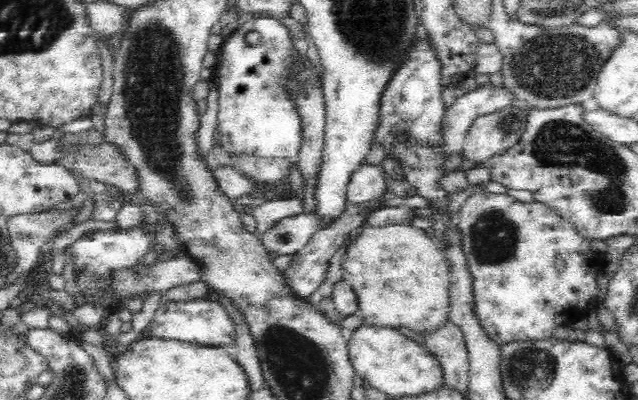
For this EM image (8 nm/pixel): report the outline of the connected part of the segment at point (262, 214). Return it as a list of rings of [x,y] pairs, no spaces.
[[[300,195],[295,196],[277,196],[266,200],[261,205],[248,208],[248,211],[254,216],[256,222],[255,233],[257,236],[272,227],[282,218],[303,213],[303,198]]]

